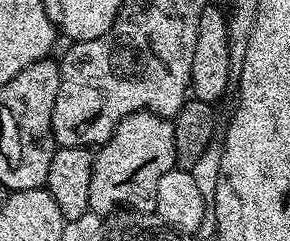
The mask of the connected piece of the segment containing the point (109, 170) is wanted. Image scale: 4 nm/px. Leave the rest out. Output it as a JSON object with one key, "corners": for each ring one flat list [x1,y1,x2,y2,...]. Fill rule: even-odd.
{"corners":[[139,110,118,124,110,140,95,151,90,172,88,209,101,216,121,208,144,208,155,203,158,180,176,166,174,128,167,118,149,110]]}

